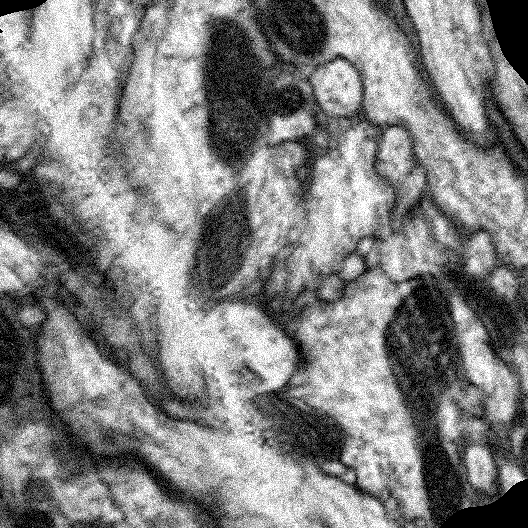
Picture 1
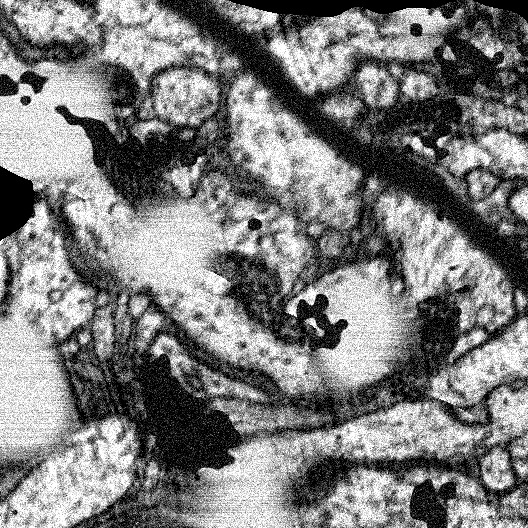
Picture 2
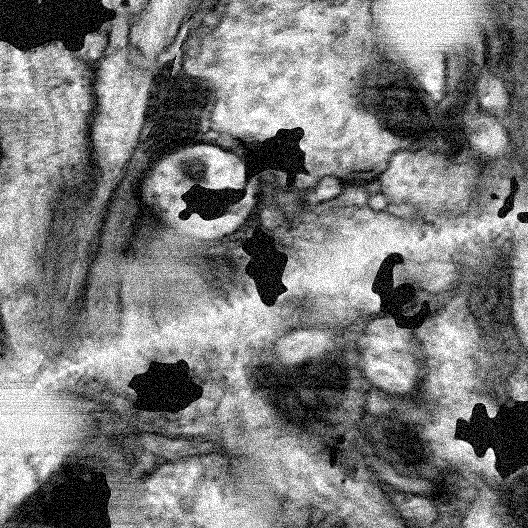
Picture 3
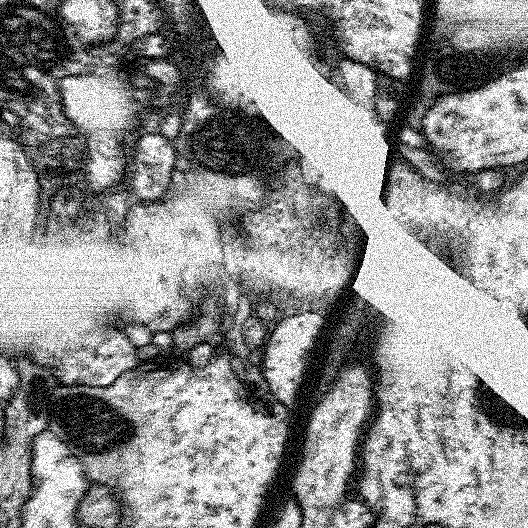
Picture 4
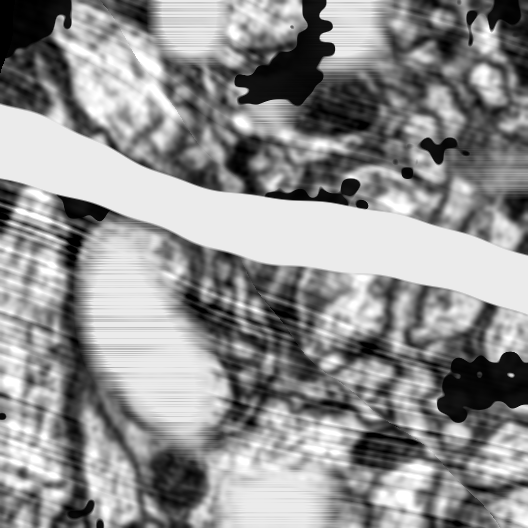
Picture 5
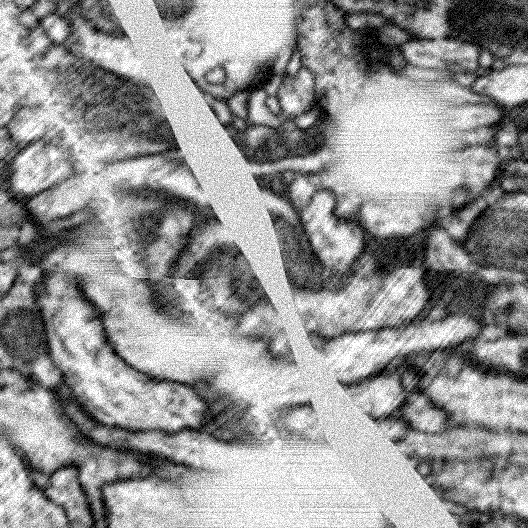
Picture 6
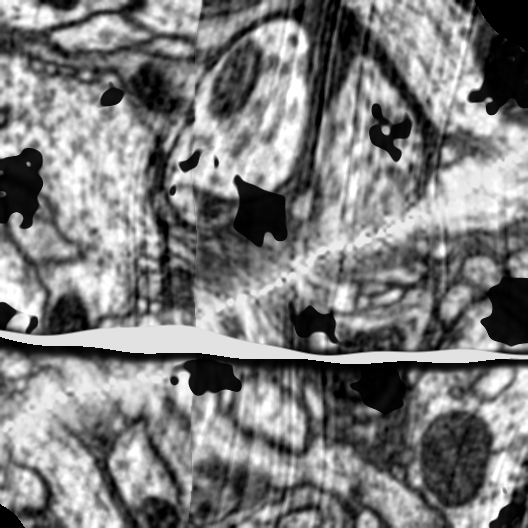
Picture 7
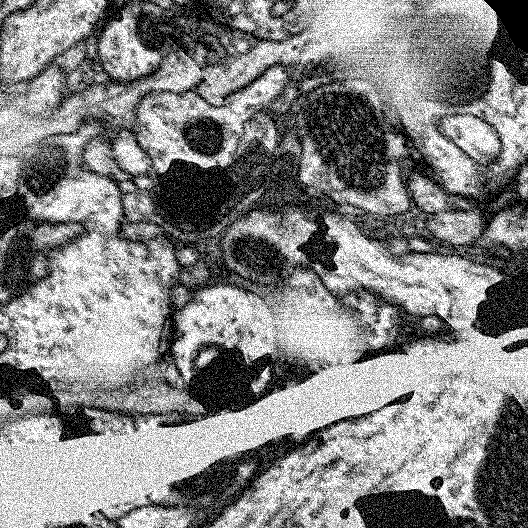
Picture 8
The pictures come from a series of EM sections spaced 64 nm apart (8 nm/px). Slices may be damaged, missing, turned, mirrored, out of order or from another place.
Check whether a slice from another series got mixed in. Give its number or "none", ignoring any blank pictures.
6

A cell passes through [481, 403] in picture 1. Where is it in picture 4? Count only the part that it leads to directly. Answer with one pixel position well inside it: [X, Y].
[98, 511]

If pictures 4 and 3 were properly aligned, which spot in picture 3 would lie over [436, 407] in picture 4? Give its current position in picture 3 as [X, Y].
[41, 138]

